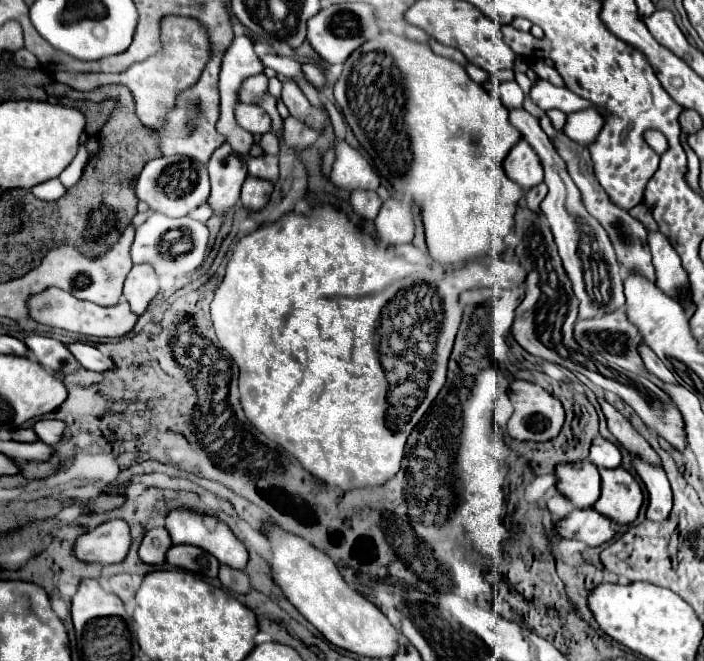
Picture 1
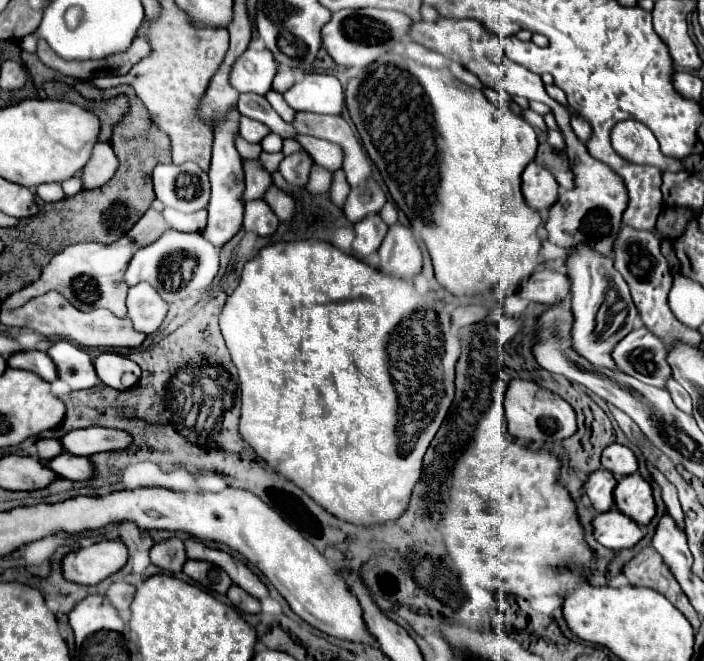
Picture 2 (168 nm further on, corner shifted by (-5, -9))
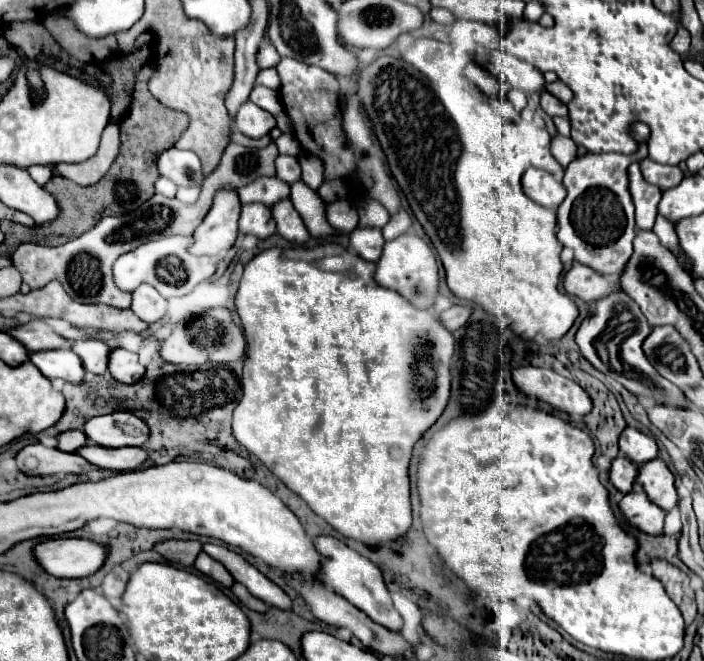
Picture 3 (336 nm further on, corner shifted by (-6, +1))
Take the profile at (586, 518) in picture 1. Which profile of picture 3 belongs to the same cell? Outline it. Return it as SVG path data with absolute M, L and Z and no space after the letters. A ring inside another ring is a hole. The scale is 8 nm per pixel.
M639 486L623 496L623 500L619 502L619 510L623 514L623 520L631 528L637 528L645 534L661 534L665 512L649 502Z

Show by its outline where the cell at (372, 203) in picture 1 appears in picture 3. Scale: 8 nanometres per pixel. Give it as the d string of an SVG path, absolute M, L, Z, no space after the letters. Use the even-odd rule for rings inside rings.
M357 228L349 234L349 242L353 246L353 250L369 260L369 262L377 262L381 256L381 248L385 244L381 228Z

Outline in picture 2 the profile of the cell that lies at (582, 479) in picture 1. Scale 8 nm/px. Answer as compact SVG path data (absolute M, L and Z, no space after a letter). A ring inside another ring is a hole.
M600 468L594 474L590 474L586 482L586 494L592 500L592 506L598 512L606 512L614 506L614 488L616 488L616 478L612 472Z

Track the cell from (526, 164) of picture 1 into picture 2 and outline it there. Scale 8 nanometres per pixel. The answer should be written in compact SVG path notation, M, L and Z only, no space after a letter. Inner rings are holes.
M532 162L522 174L522 194L534 210L548 210L558 200L558 182L546 168Z

